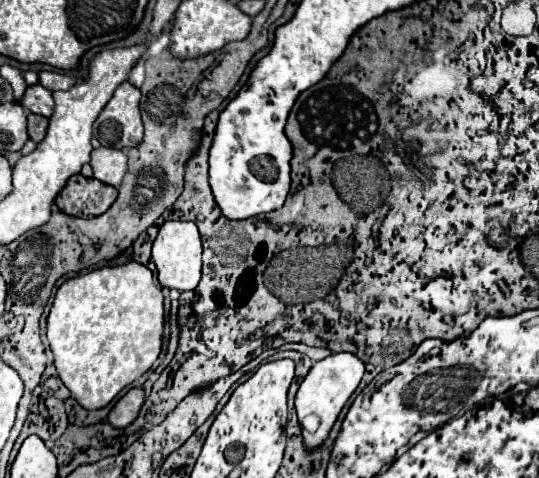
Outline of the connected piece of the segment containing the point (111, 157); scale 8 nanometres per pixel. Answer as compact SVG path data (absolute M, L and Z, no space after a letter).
M100 146L92 150L90 166L94 168L94 178L106 182L108 186L118 188L126 174L126 154L116 148Z

